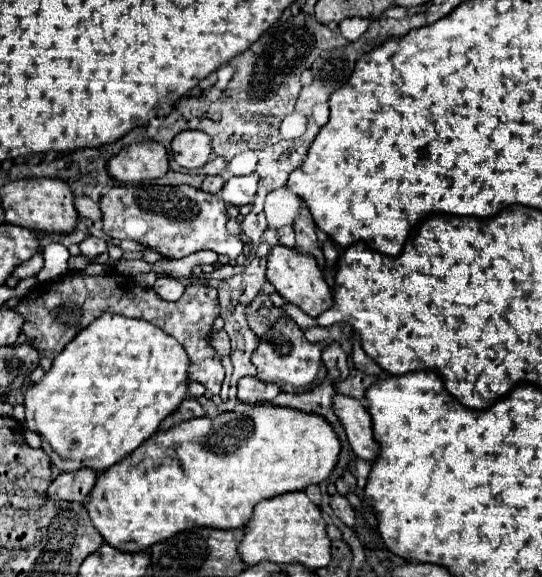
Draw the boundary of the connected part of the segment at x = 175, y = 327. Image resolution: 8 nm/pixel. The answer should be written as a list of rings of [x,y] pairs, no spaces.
[[[70,271],[62,277],[62,293],[52,287],[52,297],[38,295],[38,303],[36,303],[36,295],[24,297],[14,307],[14,311],[24,317],[22,333],[28,337],[32,345],[36,345],[42,357],[50,357],[50,359],[56,359],[62,353],[62,349],[76,337],[76,333],[88,327],[104,311],[150,321],[158,325],[164,333],[172,335],[186,349],[192,363],[190,379],[202,383],[214,395],[220,393],[224,381],[224,367],[220,363],[220,355],[206,343],[206,335],[220,313],[216,289],[210,285],[202,285],[202,283],[188,285],[182,299],[174,303],[166,303],[158,299],[158,295],[154,295],[152,289],[138,287],[136,281],[130,277],[122,277],[122,275],[92,277],[92,275]]]

